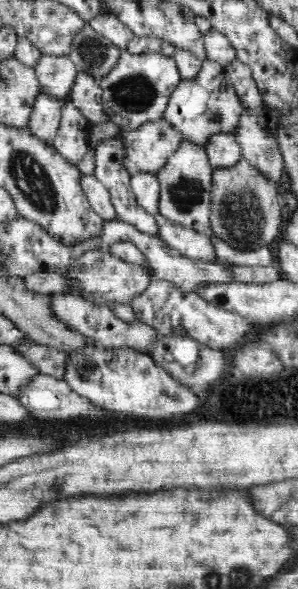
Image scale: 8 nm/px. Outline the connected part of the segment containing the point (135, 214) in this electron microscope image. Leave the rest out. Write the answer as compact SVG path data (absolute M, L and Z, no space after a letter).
M120 134L111 138L105 138L98 142L95 150L95 168L94 176L107 188L111 196L111 201L119 214L119 219L125 223L136 227L141 233L146 233L151 237L161 238L161 228L154 215L149 215L142 207L139 207L134 201L134 195L130 188L130 177L122 167L120 157L122 156L122 139Z

